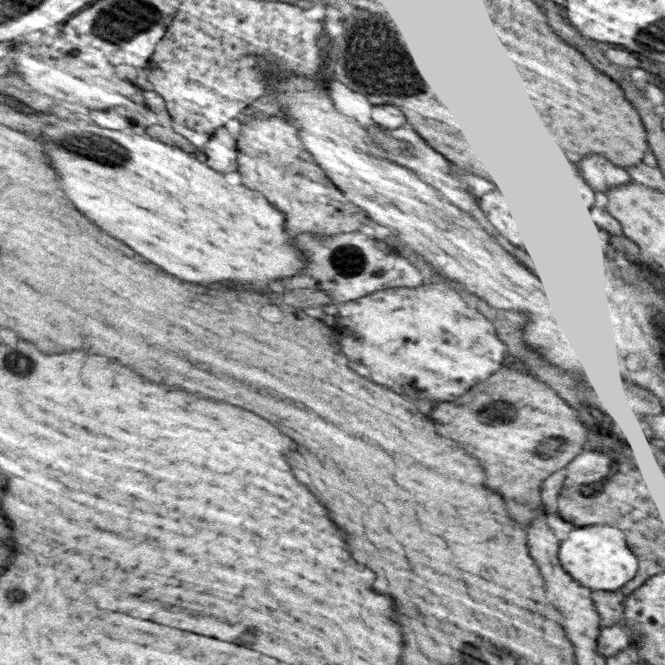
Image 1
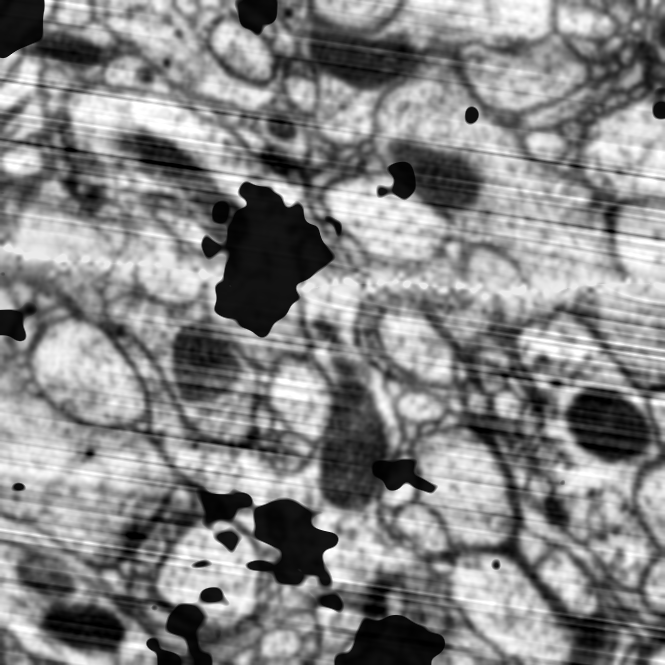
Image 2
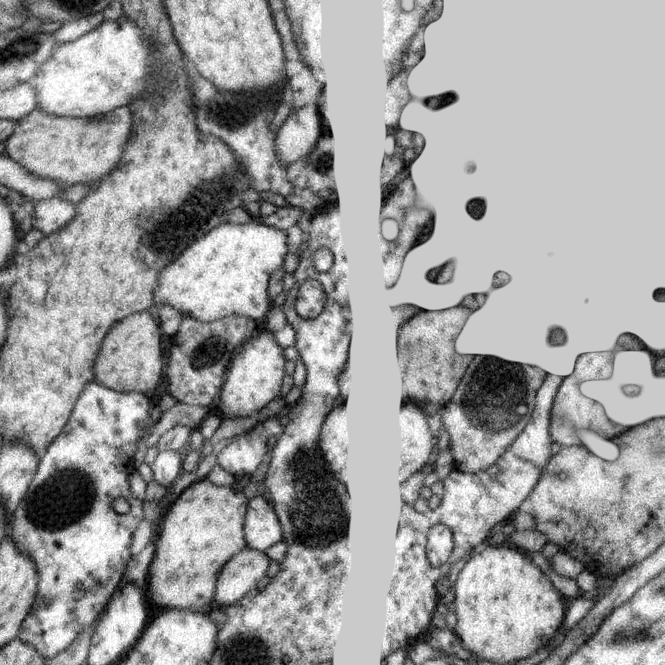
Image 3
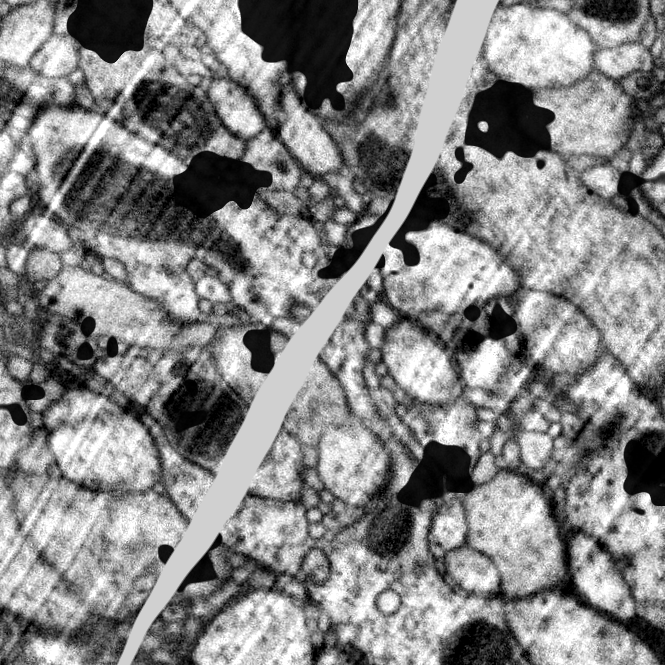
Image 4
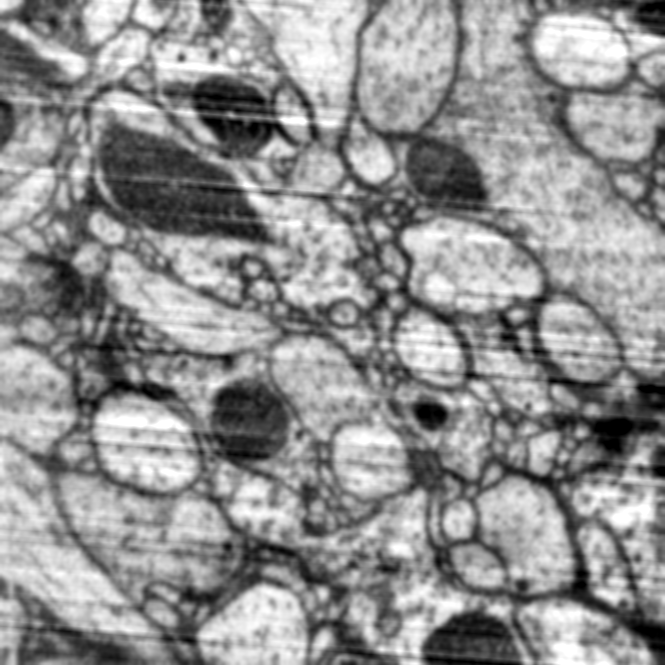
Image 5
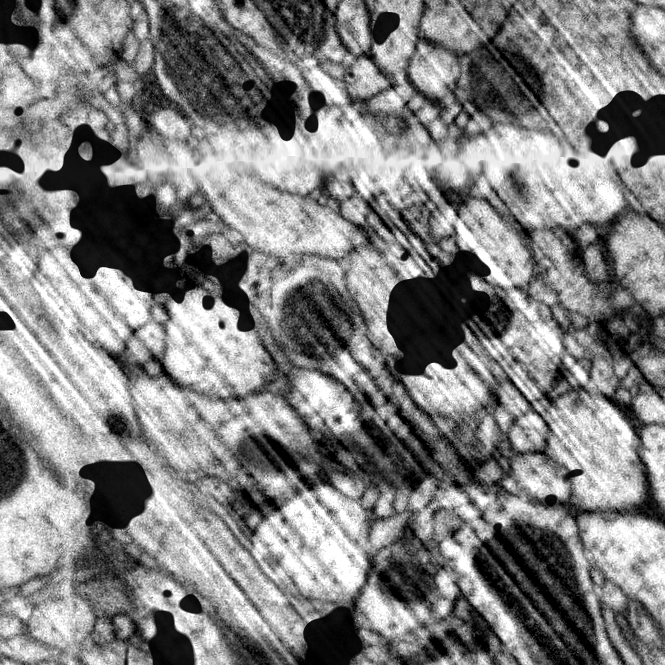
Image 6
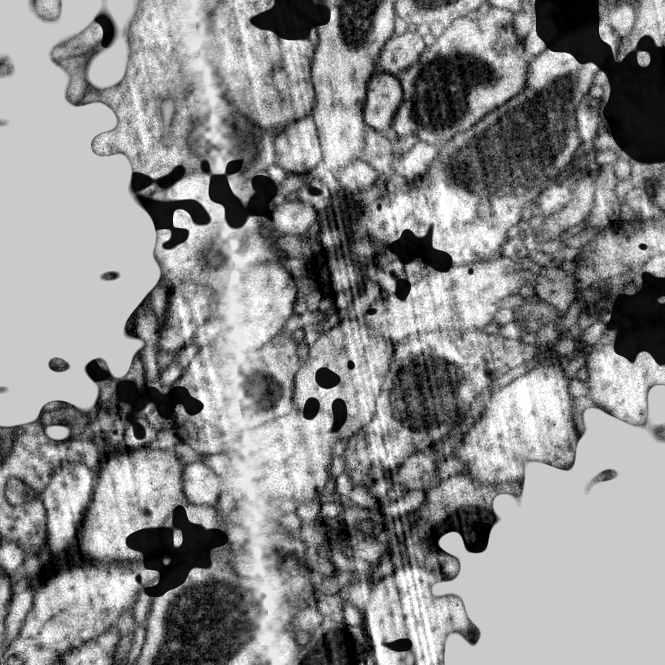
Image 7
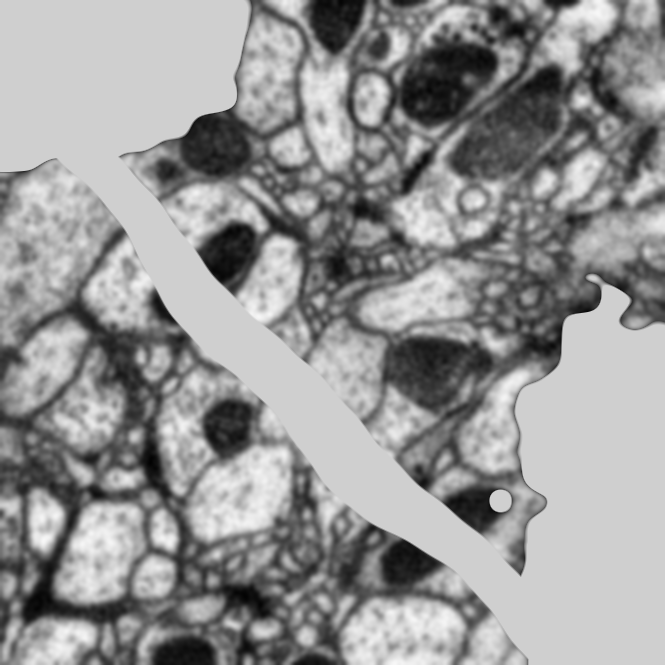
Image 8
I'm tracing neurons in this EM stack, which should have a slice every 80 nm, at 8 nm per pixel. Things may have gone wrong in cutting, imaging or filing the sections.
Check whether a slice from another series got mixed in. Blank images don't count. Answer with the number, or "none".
1

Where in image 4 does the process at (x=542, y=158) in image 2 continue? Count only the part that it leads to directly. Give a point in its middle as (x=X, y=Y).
(x=607, y=182)

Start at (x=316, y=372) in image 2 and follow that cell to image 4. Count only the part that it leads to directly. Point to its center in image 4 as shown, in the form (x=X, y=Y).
(x=355, y=464)

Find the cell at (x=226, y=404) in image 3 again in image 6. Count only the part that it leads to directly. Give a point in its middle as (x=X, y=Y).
(x=493, y=247)

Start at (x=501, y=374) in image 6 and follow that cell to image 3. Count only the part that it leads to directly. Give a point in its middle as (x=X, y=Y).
(x=243, y=453)

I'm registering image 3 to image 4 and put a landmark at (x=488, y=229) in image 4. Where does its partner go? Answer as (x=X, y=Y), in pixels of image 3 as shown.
(x=154, y=249)

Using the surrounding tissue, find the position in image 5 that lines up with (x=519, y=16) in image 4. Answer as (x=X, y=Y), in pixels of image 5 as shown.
(x=551, y=15)

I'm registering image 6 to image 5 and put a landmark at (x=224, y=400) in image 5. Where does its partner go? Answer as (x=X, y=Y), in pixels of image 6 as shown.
(x=290, y=298)

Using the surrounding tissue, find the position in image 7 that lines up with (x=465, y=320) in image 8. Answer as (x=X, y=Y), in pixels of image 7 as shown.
(x=464, y=334)

